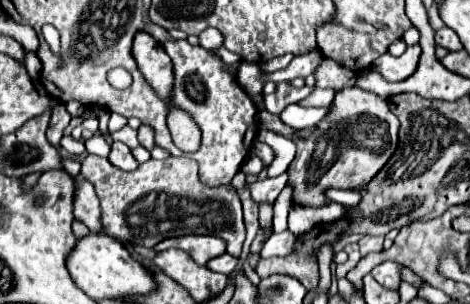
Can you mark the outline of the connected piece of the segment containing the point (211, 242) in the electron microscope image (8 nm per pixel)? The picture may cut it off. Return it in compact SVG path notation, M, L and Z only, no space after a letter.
M189 234L189 236L177 236L177 238L167 238L163 242L159 242L153 250L161 252L167 248L181 248L183 252L187 252L199 266L205 266L211 258L221 256L225 252L225 242L215 238L215 236L197 236L197 234Z

